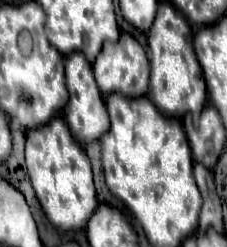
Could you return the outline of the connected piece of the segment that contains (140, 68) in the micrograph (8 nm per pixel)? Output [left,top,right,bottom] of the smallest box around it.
[93,32,149,96]

